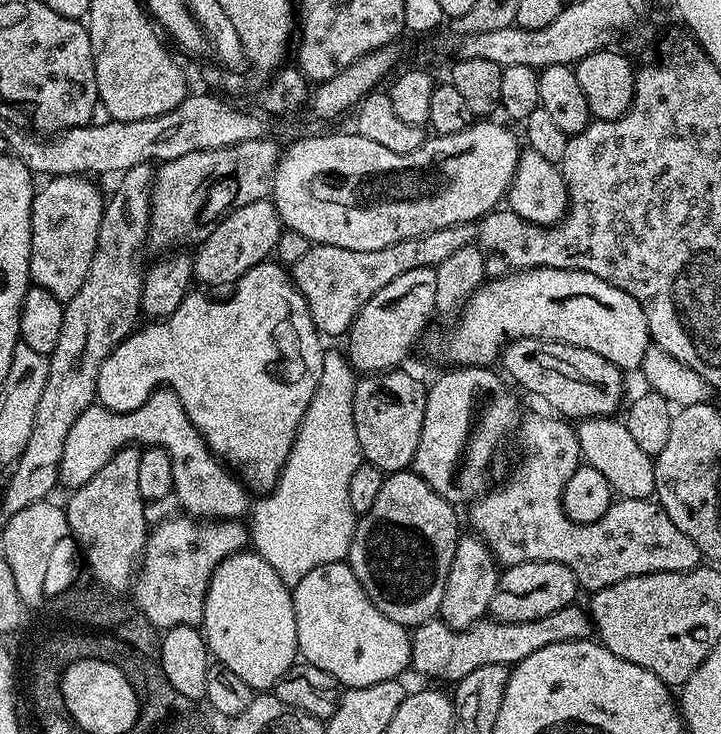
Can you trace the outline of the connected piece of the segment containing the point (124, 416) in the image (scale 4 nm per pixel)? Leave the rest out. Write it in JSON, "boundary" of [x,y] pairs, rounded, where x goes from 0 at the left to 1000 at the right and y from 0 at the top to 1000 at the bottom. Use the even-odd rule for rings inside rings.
{"boundary":[[[223,527],[223,534],[216,534],[196,556],[184,561],[168,559],[160,561],[143,556],[137,548],[130,548],[114,564],[108,564],[103,580],[97,580],[97,591],[92,591],[92,608],[86,608],[86,627],[80,635],[82,658],[90,659],[94,668],[104,668],[125,657],[132,646],[157,624],[161,616],[171,613],[178,606],[209,608],[229,610],[239,631],[239,663],[243,680],[250,680],[250,687],[262,703],[284,707],[331,707],[343,699],[347,689],[345,672],[340,661],[290,613],[288,605],[275,591],[269,575],[258,564],[252,548],[237,529]]]}

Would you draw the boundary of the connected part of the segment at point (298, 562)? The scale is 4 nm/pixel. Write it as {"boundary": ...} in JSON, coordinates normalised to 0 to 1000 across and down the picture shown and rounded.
{"boundary":[[[451,478],[441,531],[436,531],[436,542],[430,542],[430,553],[424,553],[424,564],[397,624],[397,635],[377,668],[365,672],[356,680],[361,683],[356,687],[354,683],[347,692],[348,745],[356,757],[380,771],[380,782],[386,782],[386,787],[391,787],[391,793],[401,798],[419,793],[419,787],[424,787],[424,782],[441,771],[469,768],[483,760],[497,707],[494,696],[485,689],[485,646],[491,646],[502,629],[497,586],[491,586],[491,531],[495,516],[497,508],[476,478]]]}

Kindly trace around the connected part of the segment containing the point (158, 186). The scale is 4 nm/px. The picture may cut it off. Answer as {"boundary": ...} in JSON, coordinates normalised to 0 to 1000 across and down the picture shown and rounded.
{"boundary":[[[362,188],[355,191],[347,191],[347,192],[336,192],[330,193],[325,198],[316,198],[316,199],[308,199],[307,202],[300,203],[283,203],[283,204],[269,204],[269,210],[252,210],[250,215],[241,215],[240,218],[230,218],[226,219],[215,230],[214,234],[214,244],[211,248],[211,290],[208,292],[208,297],[205,298],[205,326],[202,328],[204,337],[207,339],[209,338],[227,338],[222,341],[244,341],[248,339],[251,335],[261,335],[255,332],[266,332],[265,335],[276,334],[277,328],[287,324],[288,320],[293,319],[295,313],[295,307],[293,304],[290,305],[276,305],[272,298],[277,294],[277,287],[283,283],[283,277],[288,272],[288,266],[294,262],[294,255],[298,253],[298,251],[305,251],[309,248],[309,245],[316,245],[316,251],[322,256],[333,256],[327,262],[327,274],[326,277],[329,279],[336,278],[345,278],[347,275],[352,275],[354,272],[363,272],[368,271],[373,266],[374,257],[377,255],[377,240],[383,234],[383,219],[388,217],[391,211],[391,202],[390,198],[383,198],[380,192],[372,191],[372,188]]]}

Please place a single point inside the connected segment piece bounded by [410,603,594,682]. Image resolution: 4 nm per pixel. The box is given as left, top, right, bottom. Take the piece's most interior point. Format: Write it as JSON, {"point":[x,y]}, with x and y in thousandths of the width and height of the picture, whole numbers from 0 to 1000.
{"point":[607,887]}

